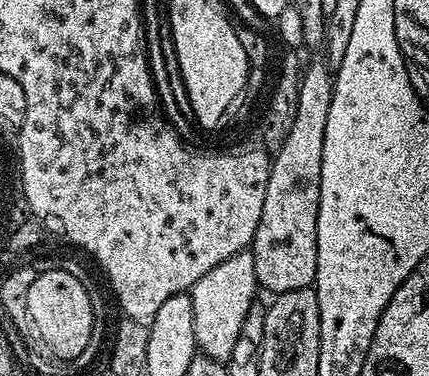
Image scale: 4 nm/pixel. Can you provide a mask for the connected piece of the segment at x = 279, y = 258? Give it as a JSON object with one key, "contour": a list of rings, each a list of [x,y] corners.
{"contour":[[[319,59],[311,66],[302,70],[299,79],[299,94],[297,95],[297,116],[293,118],[293,128],[290,129],[285,143],[281,143],[279,149],[274,150],[271,157],[271,170],[269,171],[269,187],[265,187],[265,207],[261,207],[261,223],[257,223],[255,237],[251,240],[249,251],[253,255],[255,264],[255,279],[260,290],[268,289],[271,295],[278,295],[285,291],[297,291],[298,289],[309,289],[314,286],[315,276],[317,275],[317,211],[321,203],[321,159],[325,151],[325,123],[329,123],[329,103],[333,99],[333,80],[332,66],[326,60]]]}

